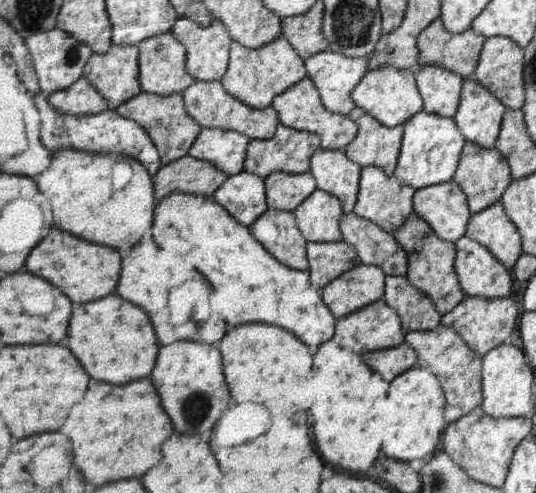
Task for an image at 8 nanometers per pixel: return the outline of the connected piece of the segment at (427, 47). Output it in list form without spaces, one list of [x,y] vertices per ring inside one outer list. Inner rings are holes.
[[[437,17],[417,35],[418,68],[422,64],[435,64],[451,70],[462,79],[470,77],[475,71],[485,39],[483,35],[473,33],[471,28],[451,33],[443,28]]]

